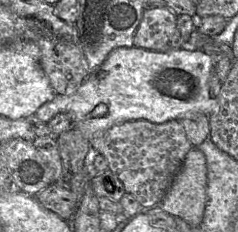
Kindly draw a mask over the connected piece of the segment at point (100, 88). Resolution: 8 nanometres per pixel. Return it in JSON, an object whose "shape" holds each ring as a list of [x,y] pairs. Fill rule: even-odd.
{"shape":[[[183,45],[183,47],[178,49],[161,52],[147,50],[135,46],[118,47],[112,50],[106,60],[95,71],[91,72],[88,75],[88,77],[79,87],[76,93],[68,96],[57,94],[53,100],[46,102],[40,107],[35,113],[35,116],[40,121],[48,123],[55,115],[59,113],[66,113],[71,116],[72,125],[78,128],[81,131],[82,135],[90,142],[92,139],[99,137],[111,127],[127,121],[147,120],[152,123],[165,123],[173,119],[180,120],[185,114],[192,112],[200,112],[209,116],[218,105],[221,87],[222,82],[220,81],[216,72],[216,60],[201,49],[191,49],[187,45]]]}

